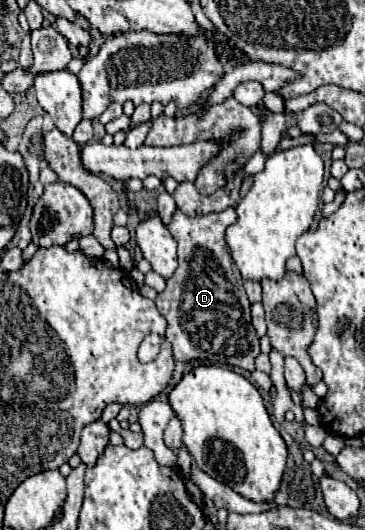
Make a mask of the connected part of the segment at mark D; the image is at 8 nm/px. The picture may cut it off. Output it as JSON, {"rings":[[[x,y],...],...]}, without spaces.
{"rings":[[[228,208],[228,210],[224,210],[224,212],[216,212],[216,214],[196,216],[196,218],[188,218],[188,216],[182,214],[180,210],[174,212],[172,222],[168,224],[168,230],[170,230],[170,234],[174,236],[174,240],[178,242],[178,268],[176,268],[174,276],[166,280],[166,288],[164,288],[164,292],[158,294],[158,298],[156,298],[156,308],[158,308],[158,312],[168,320],[166,338],[170,340],[170,344],[172,344],[172,348],[174,348],[174,358],[176,358],[176,360],[180,360],[180,362],[206,360],[206,362],[210,362],[210,364],[216,364],[216,362],[218,362],[220,366],[228,366],[228,364],[230,364],[230,366],[240,366],[240,368],[244,368],[244,370],[254,372],[254,360],[256,360],[256,356],[260,354],[260,340],[258,340],[256,330],[254,330],[252,320],[250,320],[250,302],[248,302],[248,298],[246,298],[246,294],[244,294],[244,280],[242,280],[238,268],[234,266],[234,260],[232,260],[230,250],[228,250],[226,240],[224,240],[224,230],[226,230],[234,220],[236,220],[236,212],[234,212],[234,208]]]}

